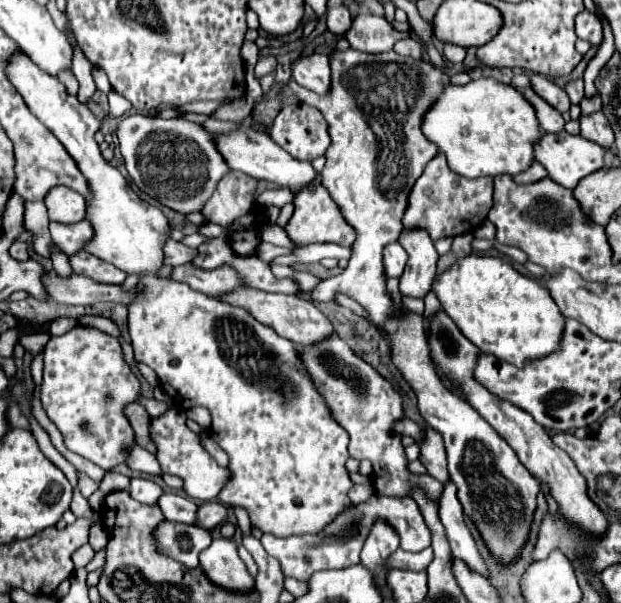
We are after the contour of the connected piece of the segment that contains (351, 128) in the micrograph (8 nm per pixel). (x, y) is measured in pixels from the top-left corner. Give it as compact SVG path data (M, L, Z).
M352 48L330 54L330 68L332 68L332 86L330 86L330 94L326 96L318 96L299 86L293 80L286 84L280 92L280 96L296 96L301 102L318 108L324 114L332 142L326 150L326 166L322 170L322 184L328 188L342 216L356 232L356 240L352 244L352 256L344 272L334 278L322 280L318 288L314 290L312 298L320 302L336 302L336 296L344 294L352 298L354 302L358 302L366 310L370 324L374 324L376 328L384 332L384 340L390 346L390 360L400 370L404 380L410 384L410 388L414 390L420 416L434 430L438 430L444 438L446 456L448 456L448 472L450 472L452 482L458 488L458 500L462 504L464 514L476 524L490 556L502 566L514 564L520 558L528 542L528 536L530 536L530 526L534 520L540 482L520 464L516 452L508 446L508 442L500 438L498 432L466 400L452 394L444 386L430 358L428 342L424 336L424 318L420 314L406 310L402 304L396 304L392 300L392 296L386 290L386 272L382 266L384 246L390 242L396 242L398 234L404 228L402 218L408 206L410 190L414 182L420 178L420 174L424 172L426 164L438 154L438 146L422 134L422 118L426 110L430 110L430 106L446 90L446 86L450 84L450 78L442 68L436 68L434 64L426 60L400 56L396 52L364 54Z

